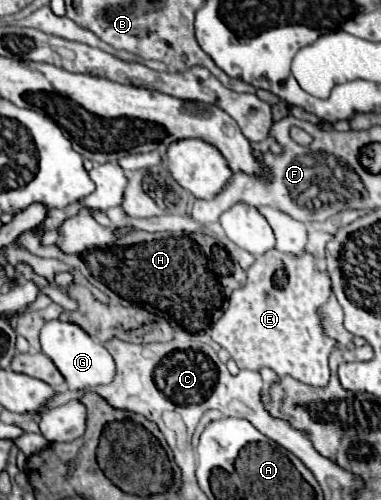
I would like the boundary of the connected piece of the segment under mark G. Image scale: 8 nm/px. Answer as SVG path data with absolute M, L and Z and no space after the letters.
M61 320L47 322L41 330L41 348L53 360L53 364L59 368L59 372L65 378L65 384L73 392L109 384L115 378L115 362L113 362L111 354L105 350L103 344L89 338L89 334L85 334L75 324L61 322Z

